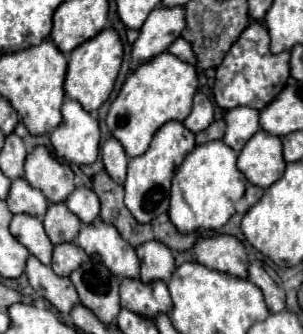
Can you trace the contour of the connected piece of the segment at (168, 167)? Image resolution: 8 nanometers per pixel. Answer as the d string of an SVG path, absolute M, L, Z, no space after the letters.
M168 121L166 125L162 125L148 151L140 157L130 159L128 165L128 179L124 183L124 205L128 207L128 211L134 215L134 219L138 223L150 223L152 219L156 219L158 215L168 211L168 201L170 201L170 181L174 177L174 169L184 161L186 153L190 153L190 149L194 149L194 133L190 133L182 123L178 121Z

